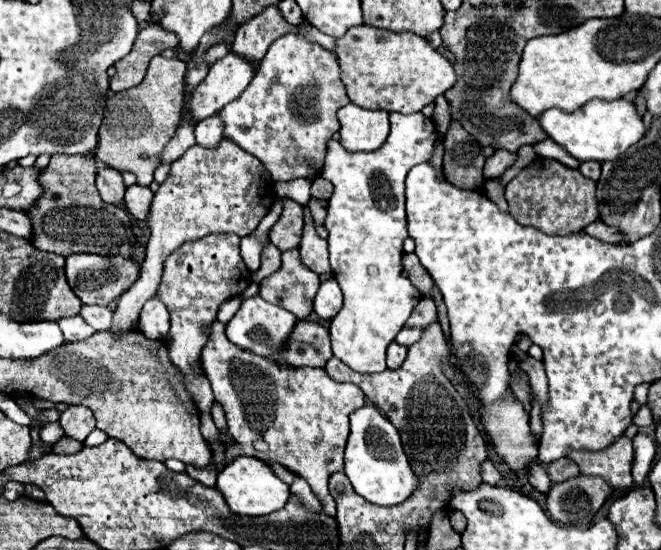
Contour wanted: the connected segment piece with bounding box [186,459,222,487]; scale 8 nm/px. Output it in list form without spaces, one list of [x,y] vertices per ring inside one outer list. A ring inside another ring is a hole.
[[[212,459],[210,465],[204,467],[204,469],[198,469],[198,467],[192,467],[192,465],[186,465],[186,473],[188,473],[192,479],[196,479],[196,481],[208,485],[208,487],[214,487],[214,485],[216,485],[216,477],[218,477],[220,471],[222,471],[222,467],[216,467],[214,459]]]

